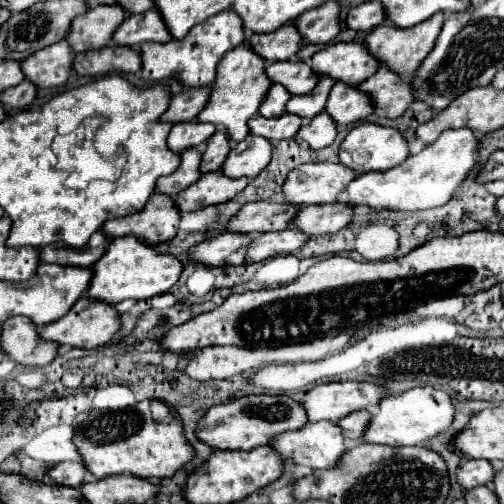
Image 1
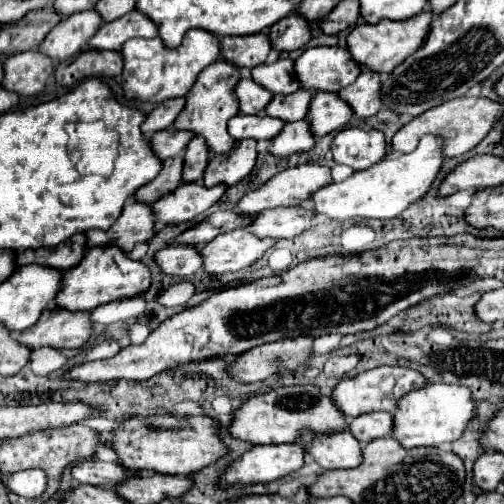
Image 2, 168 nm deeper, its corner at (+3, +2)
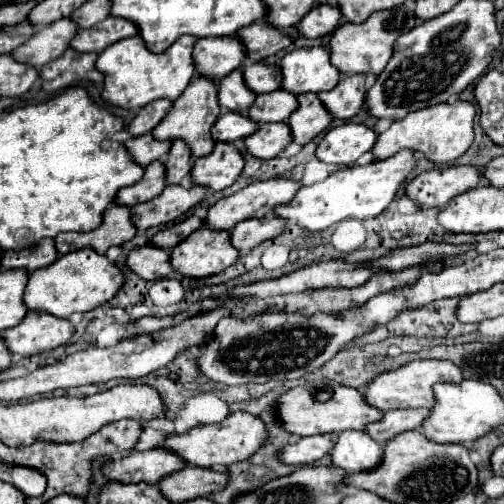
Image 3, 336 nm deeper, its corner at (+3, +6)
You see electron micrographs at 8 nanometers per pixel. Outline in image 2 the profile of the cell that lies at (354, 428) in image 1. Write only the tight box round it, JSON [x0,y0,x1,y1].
[349,413,391,445]

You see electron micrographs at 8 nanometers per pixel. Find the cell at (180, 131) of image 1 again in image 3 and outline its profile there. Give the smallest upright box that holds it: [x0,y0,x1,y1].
[123,133,171,167]

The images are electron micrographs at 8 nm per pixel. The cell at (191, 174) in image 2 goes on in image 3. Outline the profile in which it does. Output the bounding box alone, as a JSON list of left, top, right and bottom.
[165,141,191,183]

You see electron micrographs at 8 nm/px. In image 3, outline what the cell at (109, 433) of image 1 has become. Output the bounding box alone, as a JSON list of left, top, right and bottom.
[161,413,267,467]

